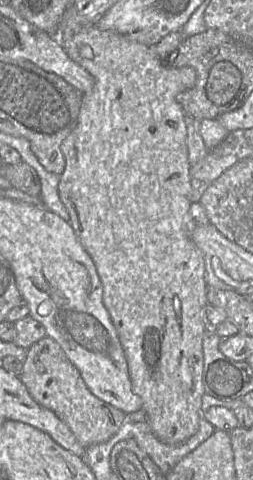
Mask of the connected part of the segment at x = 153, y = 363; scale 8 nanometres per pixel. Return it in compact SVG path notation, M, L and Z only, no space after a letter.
M98 26L82 30L69 40L62 40L62 47L74 62L82 66L94 78L95 84L89 93L83 94L77 125L61 144L61 150L65 157L65 169L60 175L59 196L67 209L70 217L69 222L78 240L95 264L103 286L103 304L109 312L124 350L132 390L142 400L146 422L159 440L166 444L178 445L197 433L200 420L203 417L202 397L205 394L203 337L207 328L203 314L209 304L205 280L205 260L201 250L190 238L192 202L191 165L188 160L187 149L187 115L176 99L180 92L195 85L196 71L189 66L166 67L163 60L156 54L154 46L141 44L112 30L101 30Z

